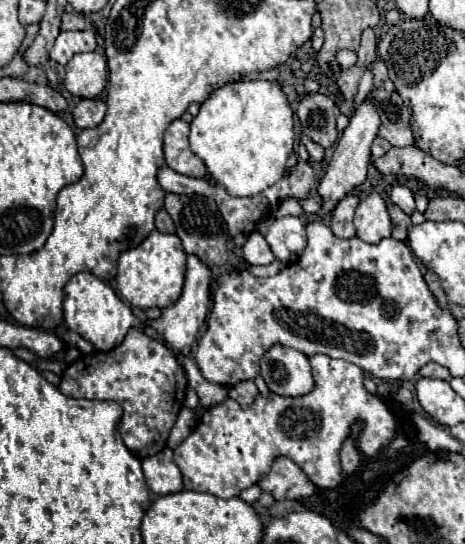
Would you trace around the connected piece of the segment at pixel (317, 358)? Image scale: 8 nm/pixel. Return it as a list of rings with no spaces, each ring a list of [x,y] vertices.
[[[311,354],[311,372],[315,380],[315,388],[297,398],[287,398],[279,394],[263,396],[257,394],[255,402],[249,406],[239,406],[235,400],[225,398],[223,402],[211,406],[205,410],[205,414],[199,418],[197,428],[173,450],[173,462],[179,464],[179,470],[183,474],[185,490],[195,492],[209,492],[219,498],[233,498],[239,496],[241,490],[257,484],[271,468],[271,462],[275,456],[287,456],[291,458],[303,474],[317,486],[317,488],[337,488],[343,480],[341,474],[341,462],[339,462],[339,450],[345,442],[345,438],[351,434],[351,426],[357,420],[367,420],[363,426],[363,432],[357,438],[357,446],[365,456],[375,456],[381,448],[385,448],[396,436],[395,418],[390,410],[383,404],[379,396],[373,396],[363,386],[363,370],[347,360],[337,360],[325,354]]]

